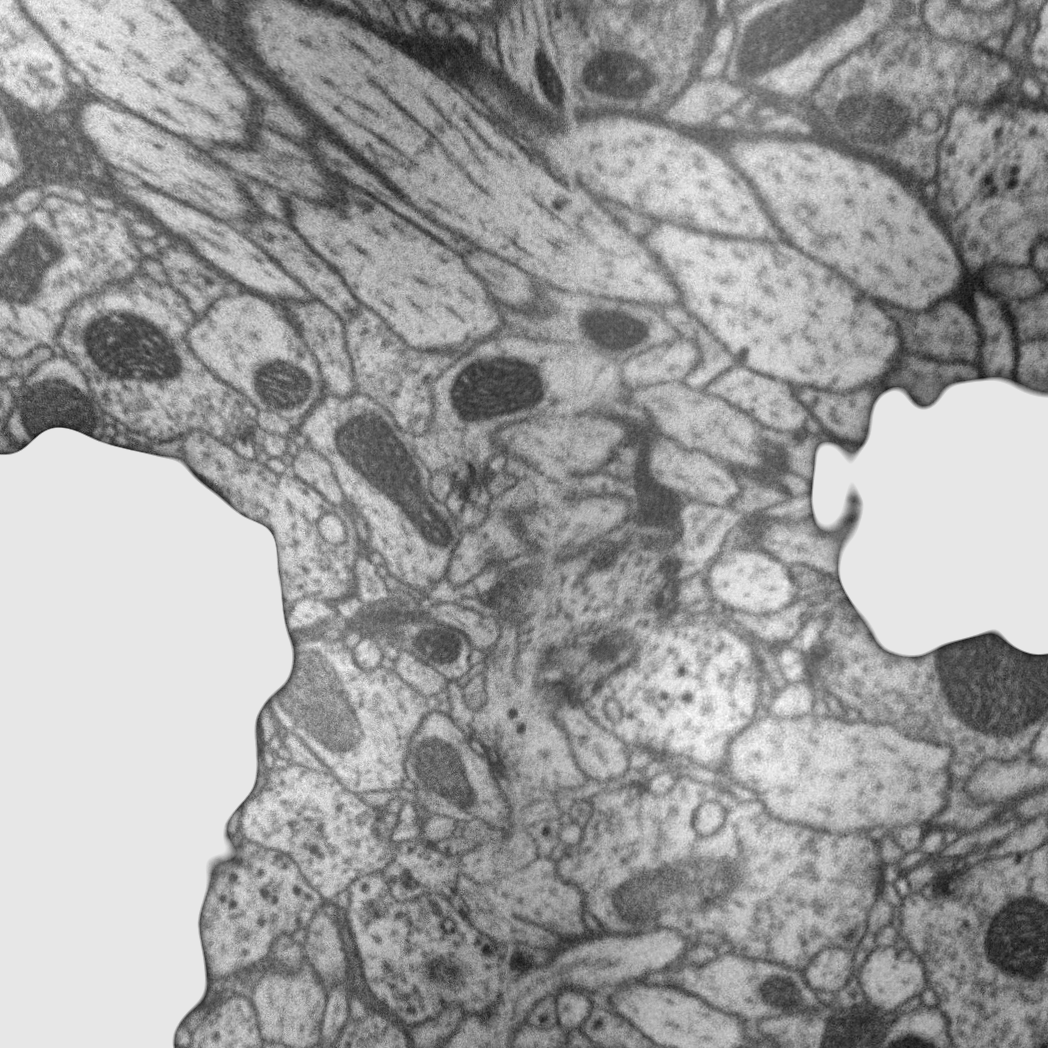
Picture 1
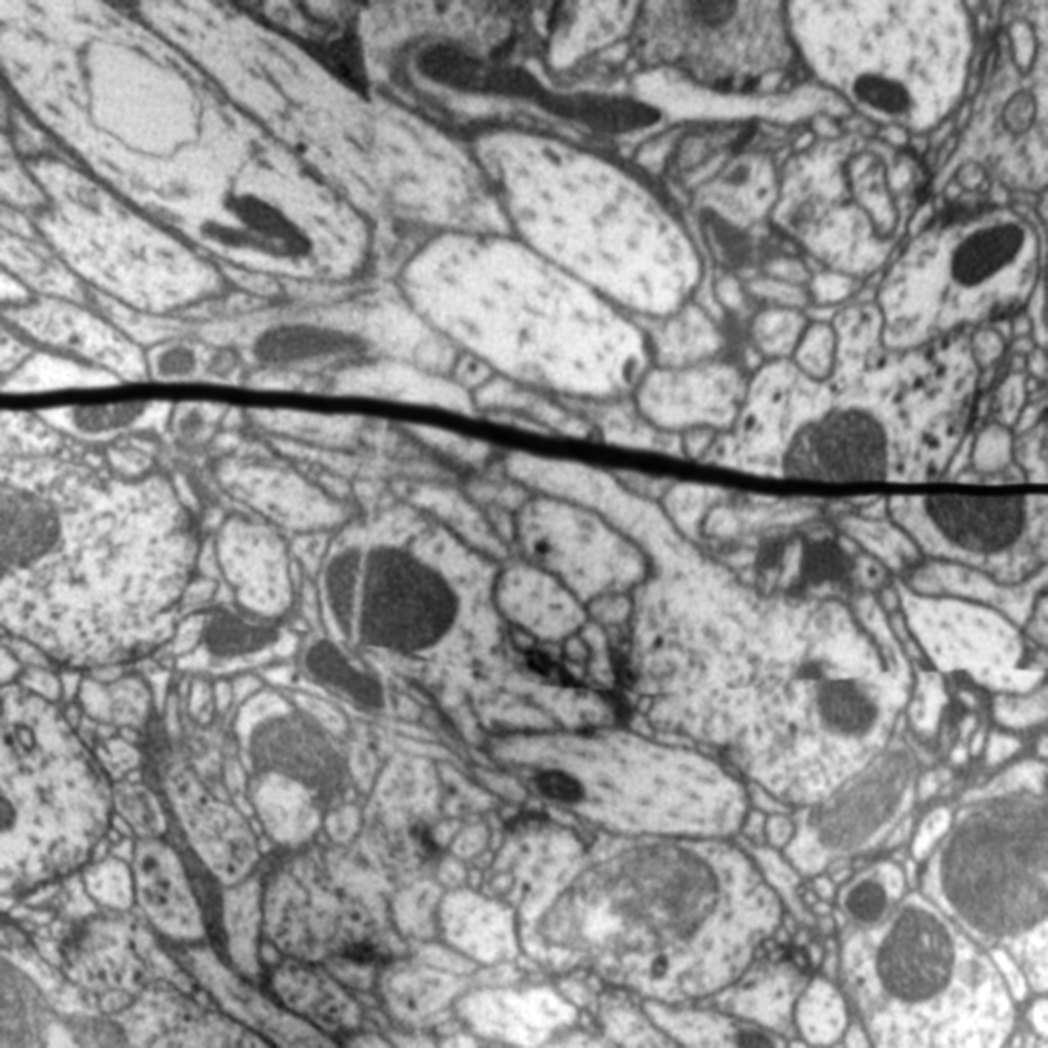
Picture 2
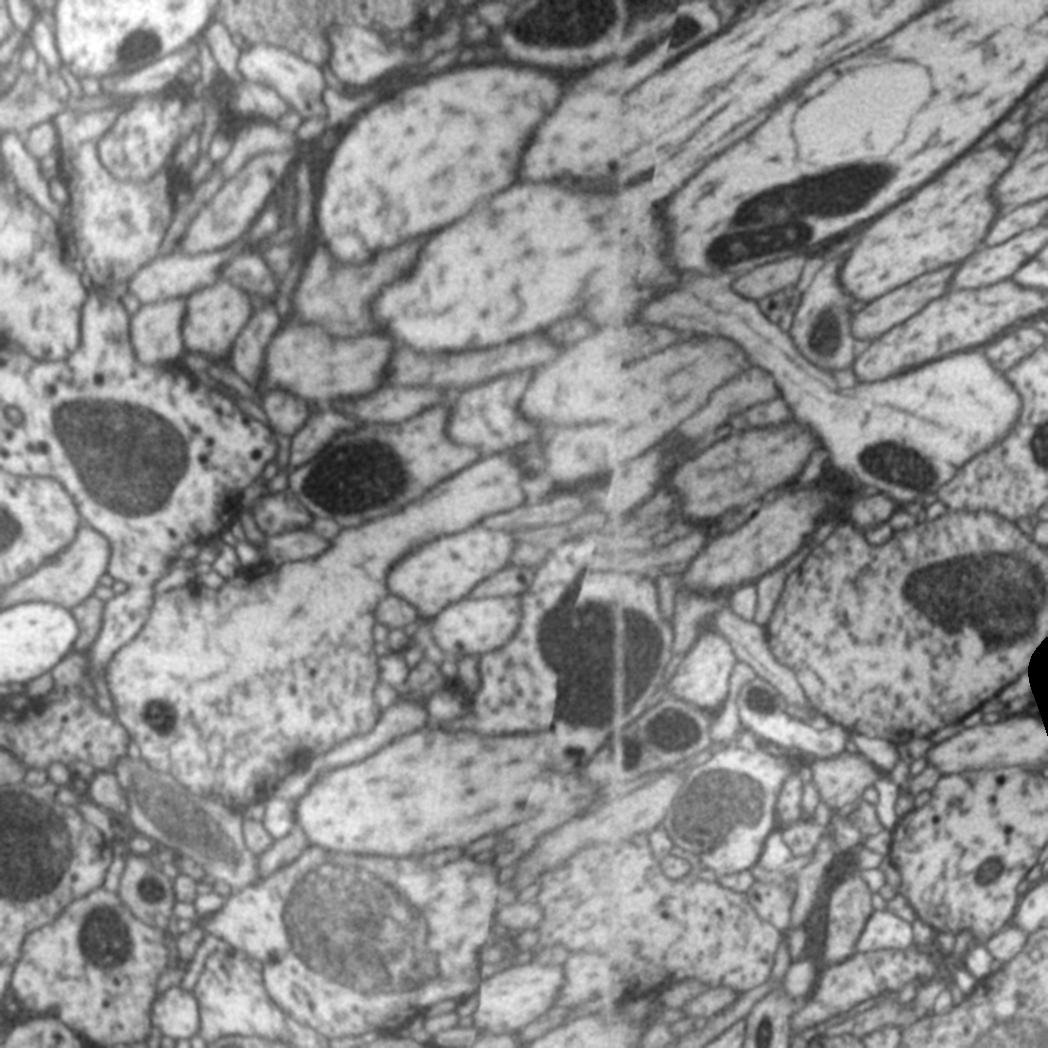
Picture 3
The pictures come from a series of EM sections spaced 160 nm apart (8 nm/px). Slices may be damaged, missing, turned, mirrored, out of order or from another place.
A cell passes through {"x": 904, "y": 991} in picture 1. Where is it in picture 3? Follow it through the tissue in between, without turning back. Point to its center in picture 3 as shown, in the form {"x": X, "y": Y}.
{"x": 174, "y": 1016}

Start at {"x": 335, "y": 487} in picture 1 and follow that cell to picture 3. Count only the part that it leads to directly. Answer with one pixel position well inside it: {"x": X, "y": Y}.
{"x": 868, "y": 511}

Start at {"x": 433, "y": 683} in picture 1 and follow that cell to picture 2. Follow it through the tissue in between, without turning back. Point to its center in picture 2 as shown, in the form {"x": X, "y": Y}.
{"x": 329, "y": 717}

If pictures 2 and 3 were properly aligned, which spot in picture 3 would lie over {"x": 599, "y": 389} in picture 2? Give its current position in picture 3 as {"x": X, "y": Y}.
{"x": 385, "y": 364}

